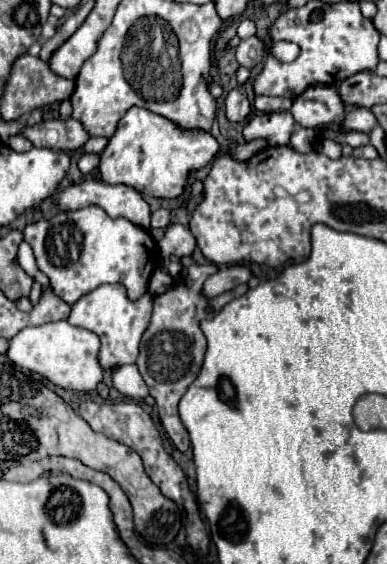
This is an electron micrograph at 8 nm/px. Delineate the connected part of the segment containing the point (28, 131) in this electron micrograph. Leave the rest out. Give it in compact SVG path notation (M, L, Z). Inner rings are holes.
M73 117L69 119L47 119L33 127L25 127L23 135L35 145L53 151L75 151L89 139L87 131Z

